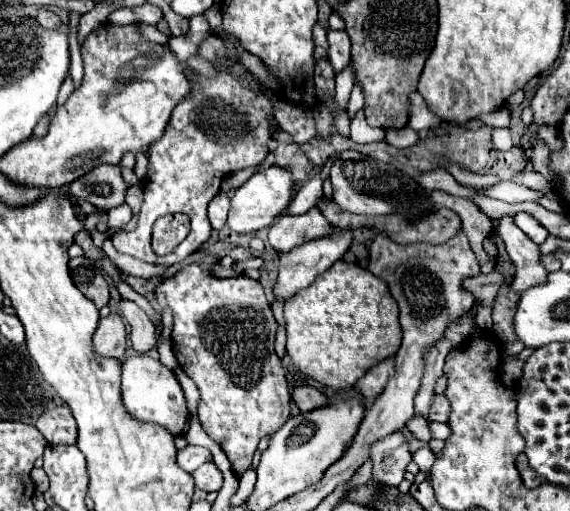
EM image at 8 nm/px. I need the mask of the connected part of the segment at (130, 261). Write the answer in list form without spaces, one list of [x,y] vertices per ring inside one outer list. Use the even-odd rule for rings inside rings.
[[[109,239],[103,243],[103,251],[119,267],[119,271],[125,273],[125,275],[137,275],[137,277],[143,277],[143,279],[151,279],[151,277],[163,277],[167,273],[167,267],[163,267],[163,265],[145,263],[145,261],[135,259],[131,255],[119,253]]]

